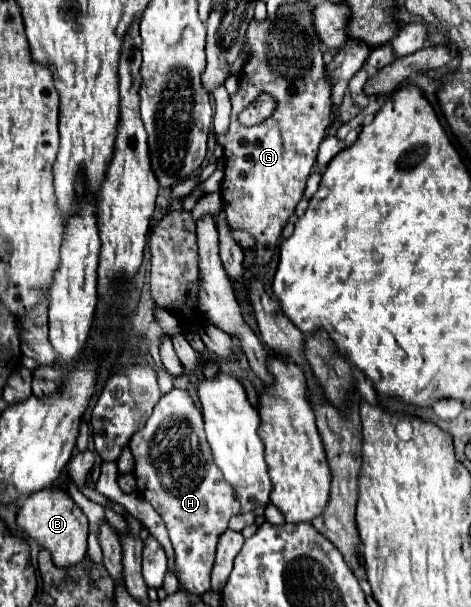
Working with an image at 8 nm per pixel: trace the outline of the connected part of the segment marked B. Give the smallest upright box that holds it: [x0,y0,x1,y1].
[17,488,87,568]

